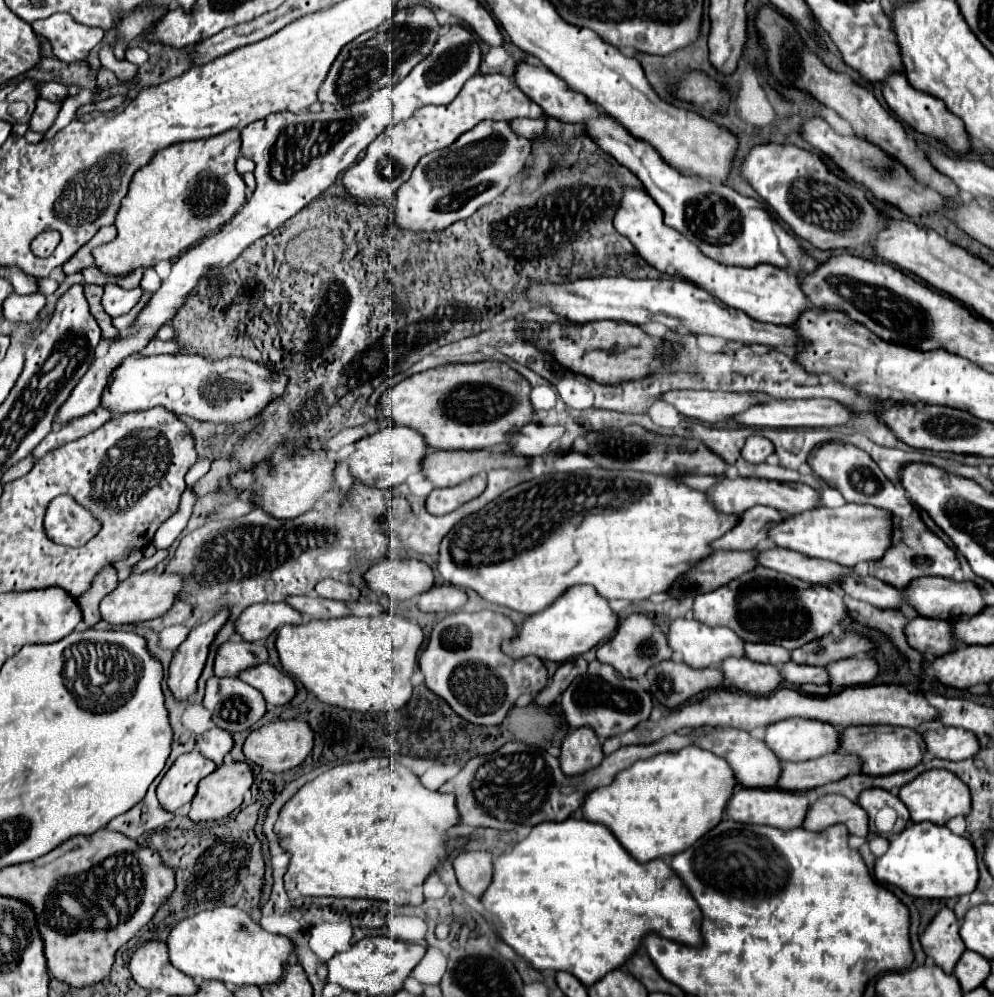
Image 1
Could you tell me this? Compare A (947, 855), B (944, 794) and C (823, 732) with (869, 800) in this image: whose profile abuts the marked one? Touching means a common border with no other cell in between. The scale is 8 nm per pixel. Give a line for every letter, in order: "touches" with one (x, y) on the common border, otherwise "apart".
A: touches (903, 829)
B: touches (904, 804)
C: apart

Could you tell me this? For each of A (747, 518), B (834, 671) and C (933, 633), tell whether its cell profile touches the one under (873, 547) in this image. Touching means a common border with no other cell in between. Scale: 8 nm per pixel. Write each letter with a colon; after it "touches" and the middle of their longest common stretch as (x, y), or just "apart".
A: touches (772, 526)
B: apart
C: apart

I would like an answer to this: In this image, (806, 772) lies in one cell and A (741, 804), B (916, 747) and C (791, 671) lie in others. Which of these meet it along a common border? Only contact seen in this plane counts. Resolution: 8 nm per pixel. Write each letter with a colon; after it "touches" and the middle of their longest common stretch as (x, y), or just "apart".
A: touches (790, 790)
B: touches (854, 755)
C: apart

